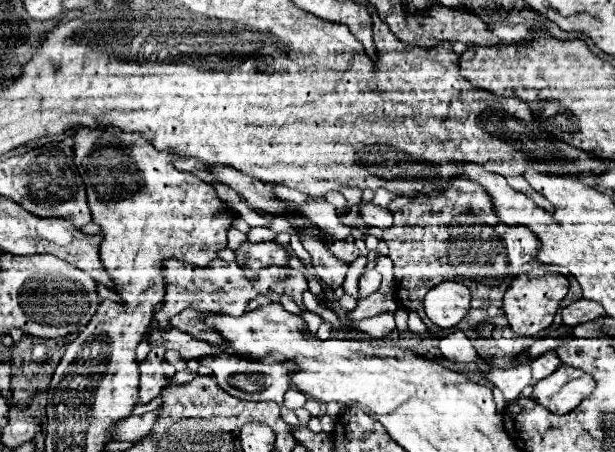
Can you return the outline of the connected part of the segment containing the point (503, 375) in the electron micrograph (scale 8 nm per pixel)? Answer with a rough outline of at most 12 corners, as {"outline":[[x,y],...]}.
{"outline":[[530,364],[490,366],[492,384],[509,403],[532,382]]}

